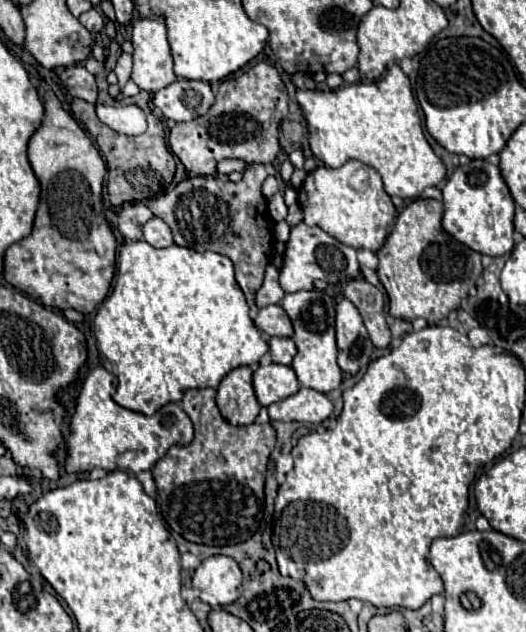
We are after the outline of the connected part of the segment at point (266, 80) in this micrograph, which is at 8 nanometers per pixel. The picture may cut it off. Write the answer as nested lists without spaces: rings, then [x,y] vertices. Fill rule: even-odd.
[[[257,62],[247,72],[239,74],[237,78],[229,78],[221,82],[217,90],[217,100],[213,108],[191,122],[179,122],[169,132],[169,146],[173,154],[183,162],[187,172],[195,176],[209,176],[215,174],[215,164],[223,158],[241,158],[245,162],[273,162],[279,152],[279,140],[277,140],[277,128],[279,122],[287,114],[287,90],[281,80],[281,74],[275,66],[267,62]]]

